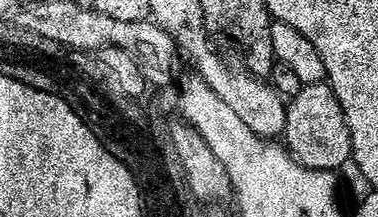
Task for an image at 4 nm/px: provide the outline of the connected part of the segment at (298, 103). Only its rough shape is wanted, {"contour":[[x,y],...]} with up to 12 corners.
{"contour":[[329,83],[286,103],[284,146],[297,163],[337,172],[352,157]]}

